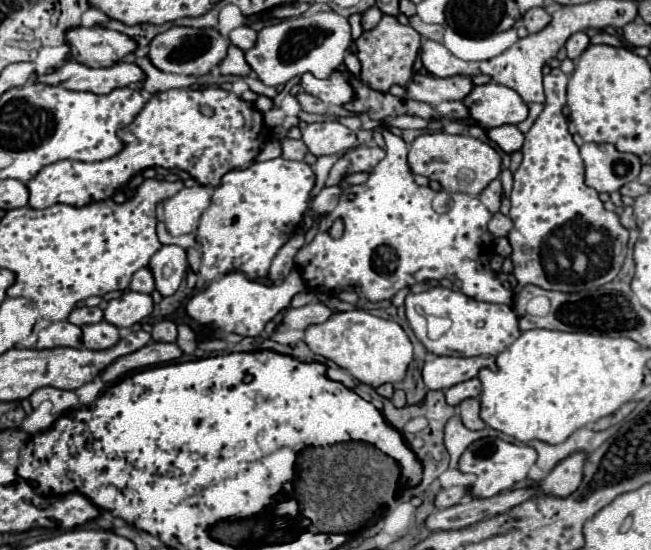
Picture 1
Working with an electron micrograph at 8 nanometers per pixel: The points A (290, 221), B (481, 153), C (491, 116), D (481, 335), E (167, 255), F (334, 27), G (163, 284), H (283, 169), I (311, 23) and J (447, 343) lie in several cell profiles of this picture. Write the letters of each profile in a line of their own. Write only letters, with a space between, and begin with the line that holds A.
A H
B
C
D J
E G
F I

